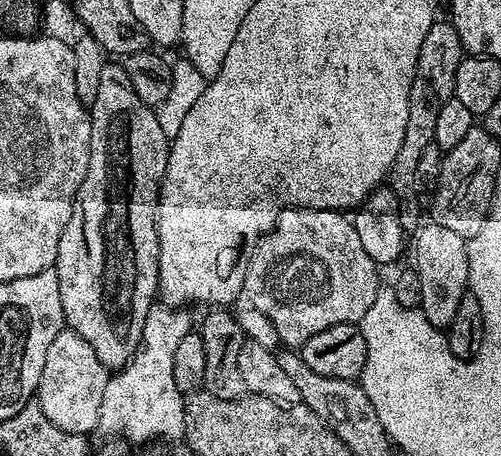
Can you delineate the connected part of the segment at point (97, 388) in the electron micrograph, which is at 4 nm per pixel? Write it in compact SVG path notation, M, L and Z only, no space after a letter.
M61 330L58 338L50 342L50 350L46 350L46 366L42 366L35 403L39 404L42 414L46 414L46 418L58 426L58 430L79 436L95 433L100 423L102 393L106 390L109 375L109 369L98 362L94 346L90 346L86 338L71 330Z

